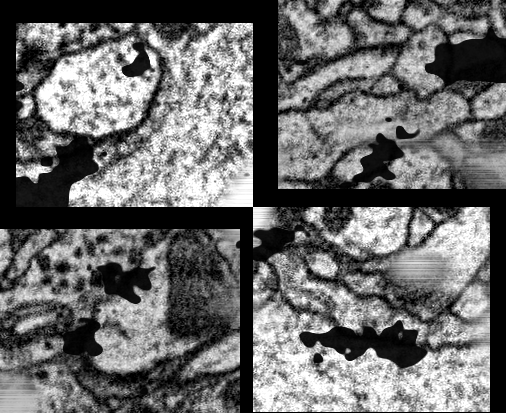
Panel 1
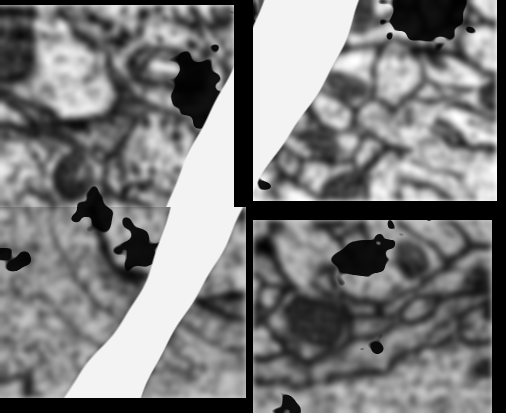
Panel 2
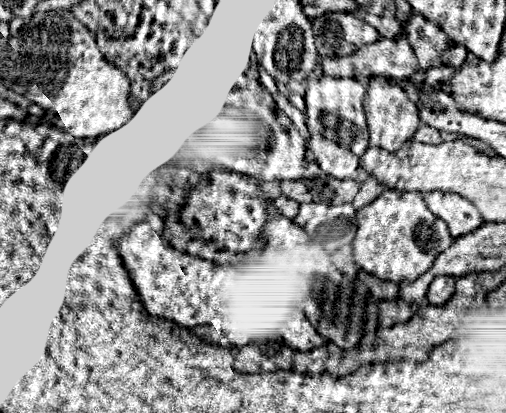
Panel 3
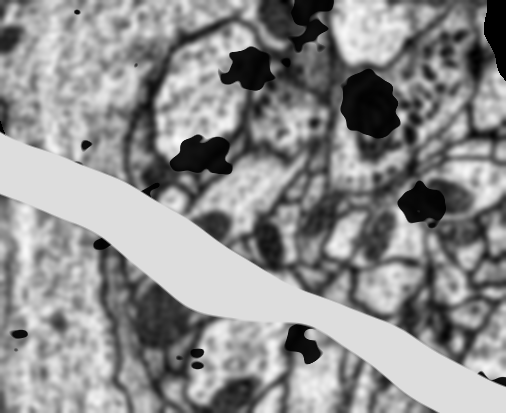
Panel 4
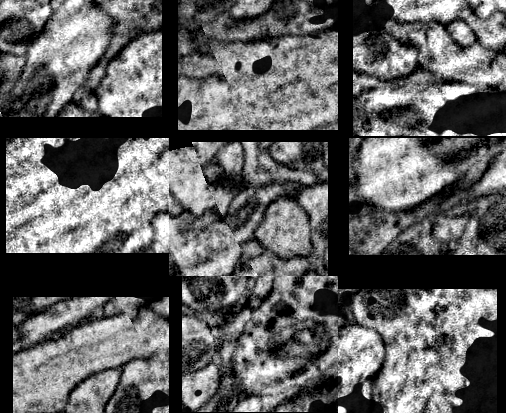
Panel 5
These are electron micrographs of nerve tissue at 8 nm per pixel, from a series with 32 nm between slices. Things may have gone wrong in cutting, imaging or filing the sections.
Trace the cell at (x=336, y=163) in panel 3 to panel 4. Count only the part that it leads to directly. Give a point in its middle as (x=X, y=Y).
(x=342, y=242)

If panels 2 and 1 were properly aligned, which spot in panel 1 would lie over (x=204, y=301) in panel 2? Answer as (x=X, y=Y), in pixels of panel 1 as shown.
(x=94, y=139)

